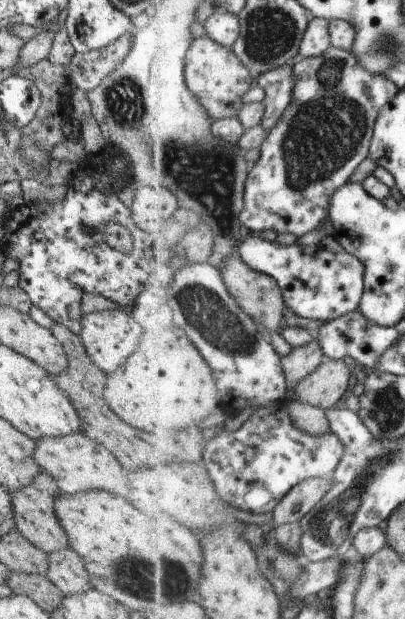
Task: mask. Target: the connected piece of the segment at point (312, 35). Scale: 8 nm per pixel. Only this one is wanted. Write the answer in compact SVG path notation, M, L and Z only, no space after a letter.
M311 17L308 30L301 42L300 55L296 58L296 63L305 58L319 57L331 46L330 20Z

